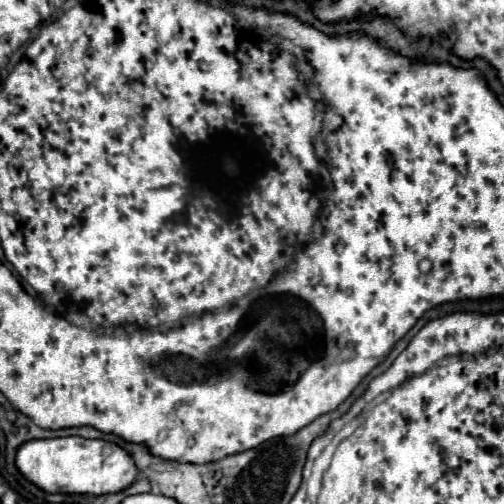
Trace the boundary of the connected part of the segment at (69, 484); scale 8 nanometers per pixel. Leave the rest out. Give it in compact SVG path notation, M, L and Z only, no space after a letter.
M81 436L29 440L17 448L15 464L29 482L51 494L113 494L125 490L137 476L133 460L129 460L129 454L117 444Z

